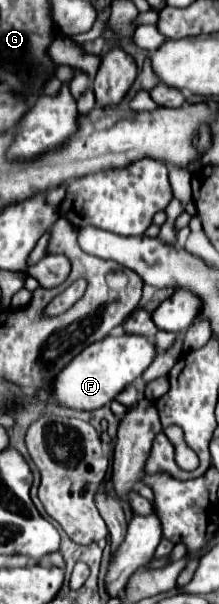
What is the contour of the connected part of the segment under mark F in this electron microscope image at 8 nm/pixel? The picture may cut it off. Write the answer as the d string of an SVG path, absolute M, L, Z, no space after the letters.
M121 335L121 337L105 337L75 355L69 361L69 367L53 379L53 391L47 391L47 399L57 405L75 409L75 411L93 411L103 405L109 405L117 393L121 393L129 383L143 375L143 371L155 359L157 349L151 339L141 335Z

